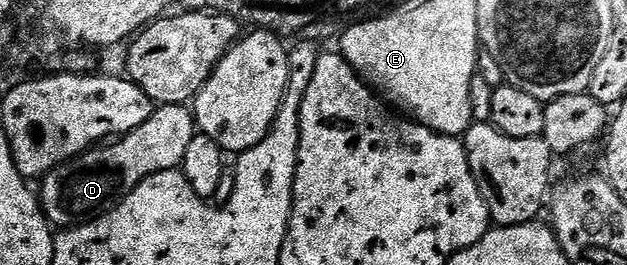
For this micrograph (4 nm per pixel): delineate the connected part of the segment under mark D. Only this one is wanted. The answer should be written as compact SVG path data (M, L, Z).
M163 105L154 108L151 119L143 127L133 129L124 137L118 137L89 149L80 157L52 169L40 182L39 200L41 210L50 226L58 230L87 225L105 217L151 175L159 171L176 169L184 157L190 156L193 142L198 134L195 113L184 105Z

